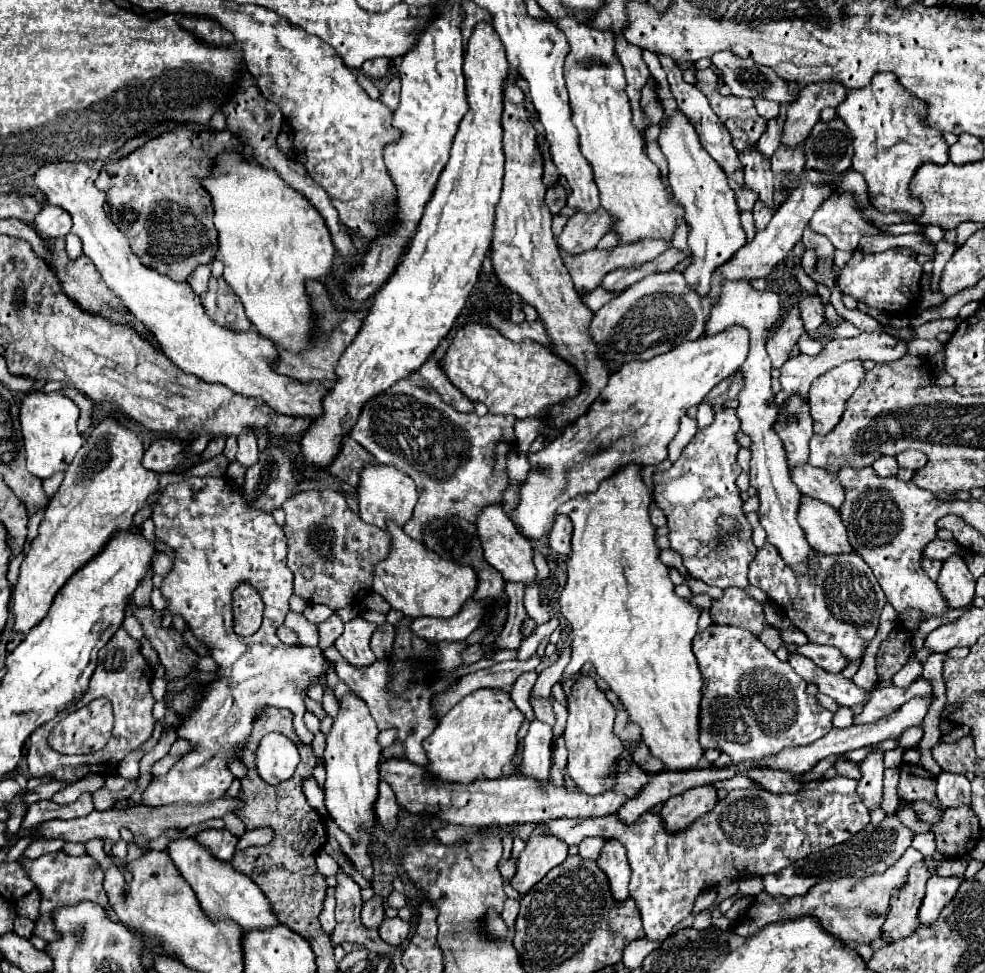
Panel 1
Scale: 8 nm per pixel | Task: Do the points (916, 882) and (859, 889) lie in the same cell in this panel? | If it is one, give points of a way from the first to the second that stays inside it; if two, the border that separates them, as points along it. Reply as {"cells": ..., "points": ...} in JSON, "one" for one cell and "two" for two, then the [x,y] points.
{"cells":"two","points":[[883,926],[888,915],[890,898],[893,898],[898,888],[903,886],[909,874],[909,869],[913,865],[917,865],[918,862],[924,861]]}

